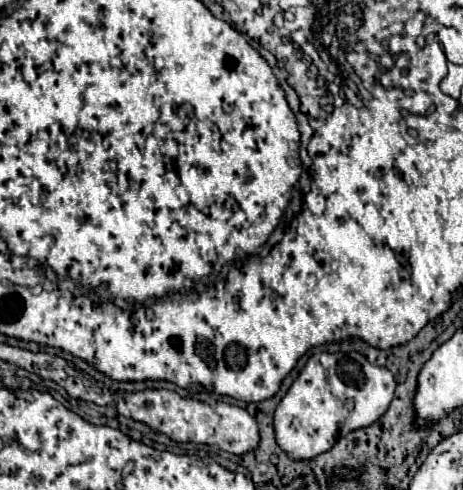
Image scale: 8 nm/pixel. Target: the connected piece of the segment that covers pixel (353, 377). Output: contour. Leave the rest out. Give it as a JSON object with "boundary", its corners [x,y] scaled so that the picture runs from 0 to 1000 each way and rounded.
{"boundary":[[[683,720],[665,733],[657,753],[648,757],[644,773],[622,794],[618,810],[605,818],[596,843],[592,843],[592,884],[596,900],[609,920],[618,920],[622,933],[635,941],[674,941],[691,924],[704,924],[717,916],[717,908],[739,892],[743,884],[756,884],[760,876],[782,876],[803,867],[821,843],[834,843],[847,810],[851,810],[851,769],[838,753],[803,745],[790,737],[790,729],[773,720]]]}

